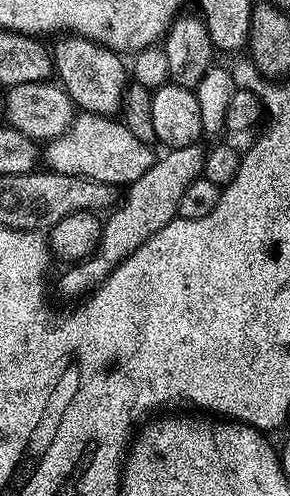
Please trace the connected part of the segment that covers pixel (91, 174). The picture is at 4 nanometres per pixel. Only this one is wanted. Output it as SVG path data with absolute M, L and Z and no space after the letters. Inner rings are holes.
M77 114L62 134L47 140L45 147L48 148L45 151L43 148L42 159L48 162L45 163L47 170L109 185L129 185L138 181L150 169L154 160L151 146L138 141L119 118L107 115Z

